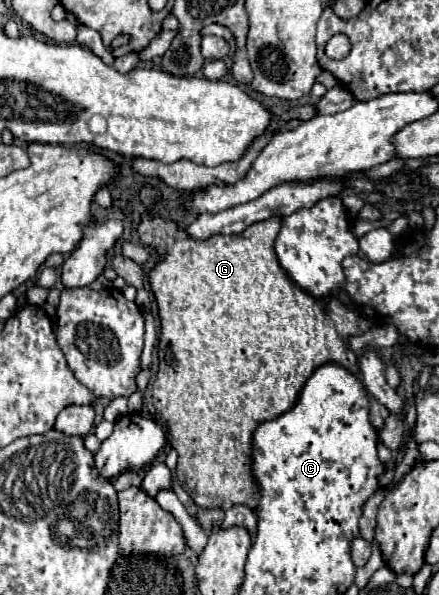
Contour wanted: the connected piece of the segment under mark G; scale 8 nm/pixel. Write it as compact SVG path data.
M155 212L153 214L143 214L141 216L141 222L137 226L137 234L139 234L141 244L153 248L159 254L159 262L149 270L149 284L151 284L151 290L155 294L155 300L157 300L157 306L159 306L159 318L161 318L159 372L157 372L157 378L153 382L153 406L165 418L167 428L169 428L169 434L171 434L171 446L179 454L177 468L175 468L177 478L179 478L181 486L187 490L187 494L201 508L221 508L221 510L229 510L235 504L243 504L243 506L249 506L249 508L257 508L257 504L259 504L259 488L257 488L257 484L253 480L253 474L251 474L253 430L257 428L257 424L263 422L263 420L273 420L279 414L287 412L295 404L301 388L305 386L305 382L309 380L309 376L313 374L313 370L317 366L325 364L325 362L337 362L337 364L345 366L349 372L359 374L357 358L355 358L355 354L353 354L347 338L353 336L353 334L363 334L365 330L371 328L371 322L363 314L349 312L341 304L341 300L337 296L313 298L309 292L305 292L303 288L299 288L289 278L285 274L285 270L279 266L277 254L273 250L273 242L277 238L279 230L281 230L281 220L277 220L277 216L273 216L269 220L261 220L261 222L251 224L249 228L245 228L241 234L235 234L235 236L215 234L215 236L211 236L207 240L195 240L183 228L179 228L177 222L167 222L167 220L163 220Z

